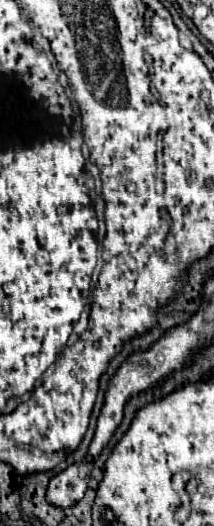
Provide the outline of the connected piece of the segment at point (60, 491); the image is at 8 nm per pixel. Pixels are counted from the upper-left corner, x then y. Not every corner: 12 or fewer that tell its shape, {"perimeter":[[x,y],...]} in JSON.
{"perimeter":[[78,465],[54,475],[46,499],[72,507],[88,485],[78,483]]}

